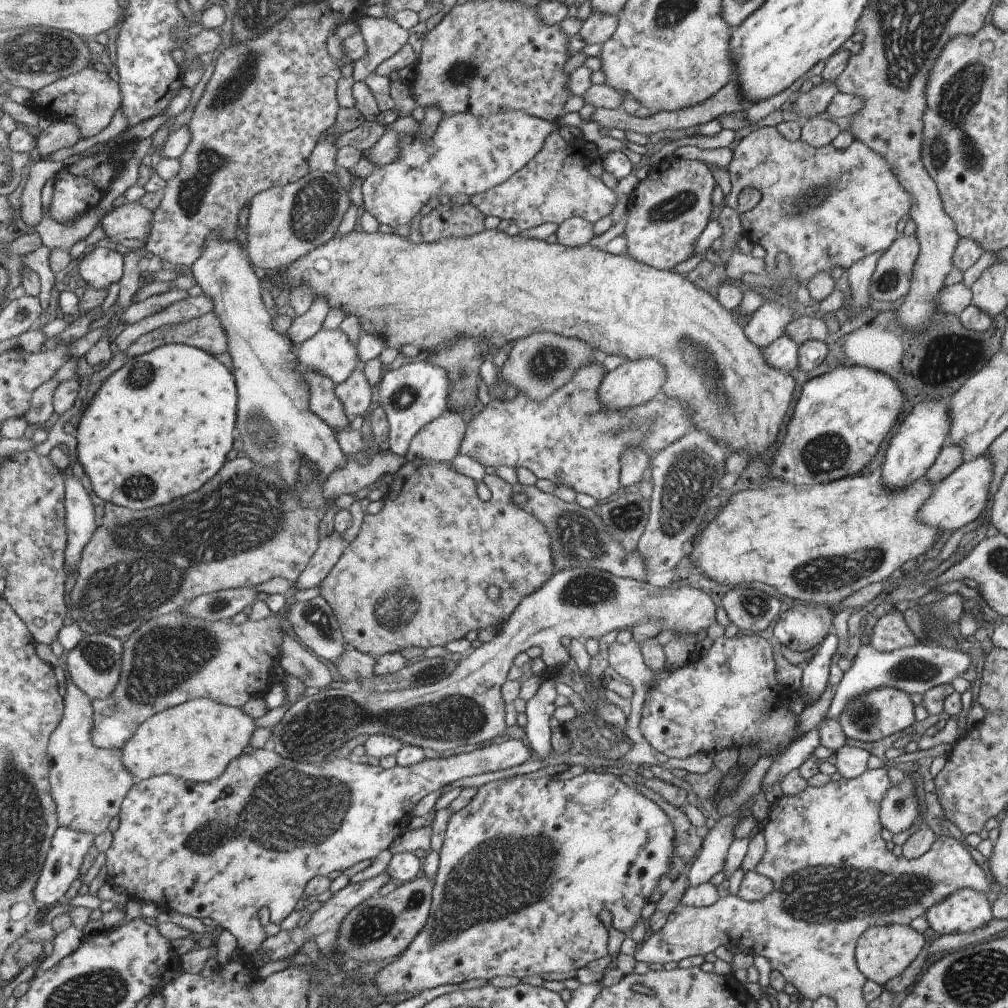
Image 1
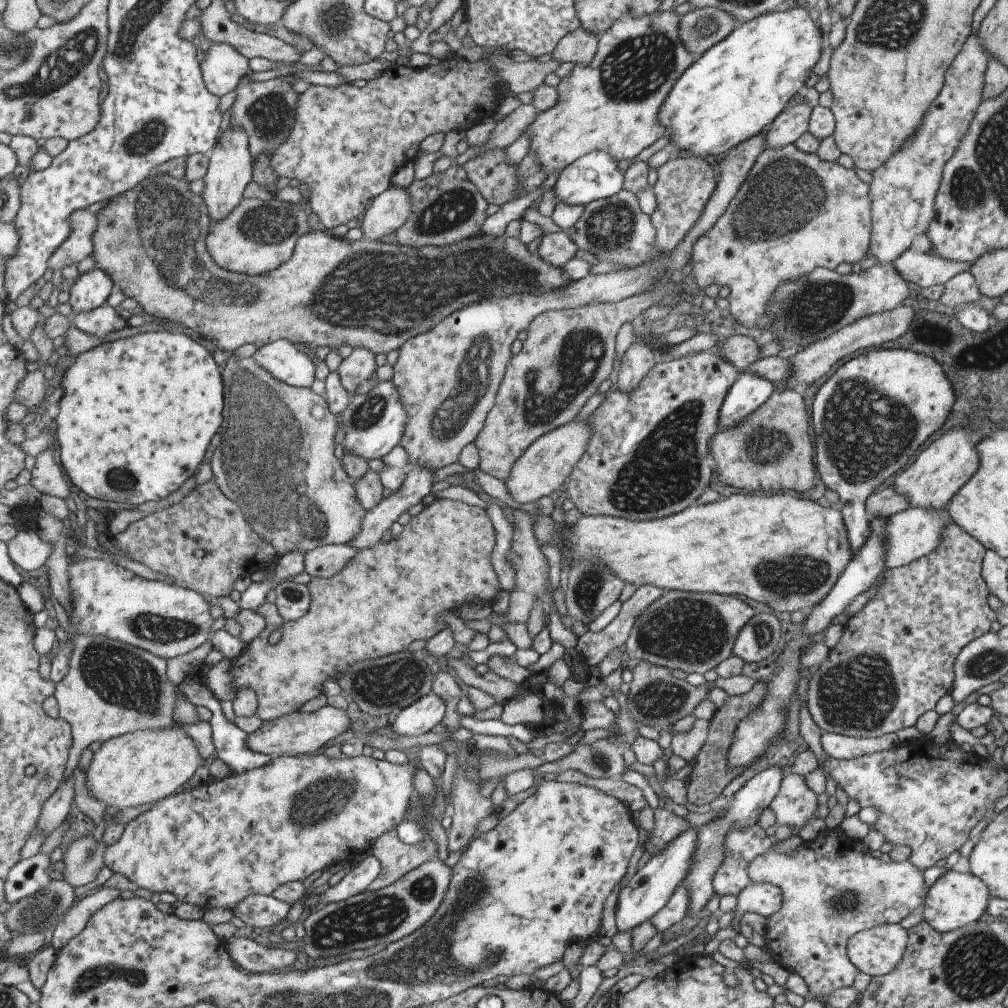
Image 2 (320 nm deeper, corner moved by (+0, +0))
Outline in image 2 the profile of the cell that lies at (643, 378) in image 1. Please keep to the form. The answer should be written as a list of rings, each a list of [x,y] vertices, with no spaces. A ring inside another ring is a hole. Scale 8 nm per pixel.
[[[586,419],[571,420],[568,424],[555,428],[527,446],[504,481],[505,488],[513,501],[518,504],[533,503],[558,490],[559,486],[566,482],[573,466],[583,454],[589,436]]]

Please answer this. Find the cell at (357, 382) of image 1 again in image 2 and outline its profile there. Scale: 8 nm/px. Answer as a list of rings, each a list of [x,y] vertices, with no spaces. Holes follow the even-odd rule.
[[[362,347],[352,348],[351,353],[340,361],[337,370],[340,384],[349,397],[353,396],[361,383],[370,378],[376,368],[371,351]]]

